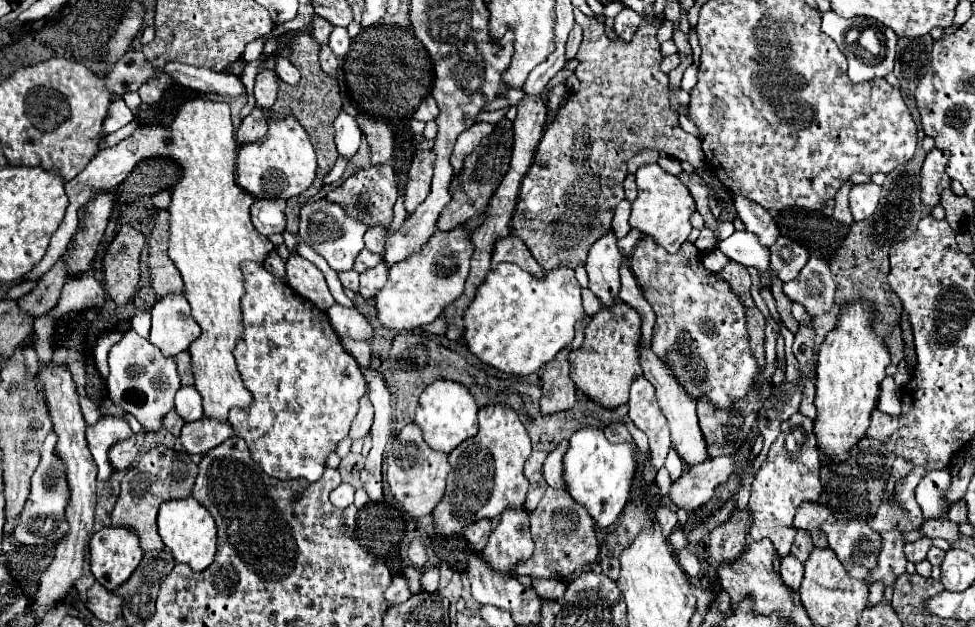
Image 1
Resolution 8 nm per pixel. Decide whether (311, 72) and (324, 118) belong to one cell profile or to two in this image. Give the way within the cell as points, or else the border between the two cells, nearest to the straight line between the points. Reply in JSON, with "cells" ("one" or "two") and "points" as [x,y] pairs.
{"cells":"one","points":[[315,95]]}

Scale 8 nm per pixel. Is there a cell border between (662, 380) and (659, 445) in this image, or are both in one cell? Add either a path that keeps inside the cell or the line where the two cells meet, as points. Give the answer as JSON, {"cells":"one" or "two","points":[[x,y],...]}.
{"cells":"two","points":[[643,376],[654,386],[660,409],[664,417],[666,417],[671,431],[671,447]]}

